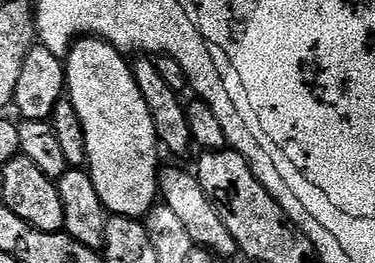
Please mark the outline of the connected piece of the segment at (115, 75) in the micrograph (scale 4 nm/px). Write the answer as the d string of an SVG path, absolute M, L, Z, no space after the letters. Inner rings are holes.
M81 37L71 46L65 58L67 71L67 88L69 99L77 111L77 119L85 131L85 147L87 148L86 172L91 174L93 187L97 187L97 195L101 195L101 203L108 214L116 217L142 218L159 197L159 153L161 146L155 136L153 115L149 115L149 103L141 95L141 87L131 74L128 58L113 48L100 37Z

